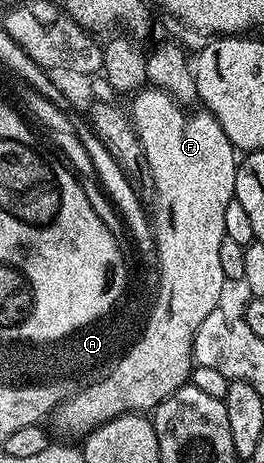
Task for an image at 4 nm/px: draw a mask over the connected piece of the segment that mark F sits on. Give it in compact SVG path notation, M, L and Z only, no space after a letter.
M147 86L145 89L139 90L137 94L133 96L134 99L134 113L132 112L132 122L135 133L138 135L139 143L142 146L142 155L147 159L147 168L150 171L150 176L153 179L152 186L152 194L154 193L154 211L152 207L152 230L154 233L154 247L156 248L156 252L158 251L158 263L156 262L156 271L157 271L157 280L158 280L158 296L155 298L157 302L157 310L154 311L154 318L150 320L150 328L149 331L146 332L146 339L142 339L142 343L138 344L138 347L134 348L134 353L130 355L129 359L126 359L124 363L122 363L121 367L118 367L117 371L114 372L114 375L109 376L108 380L103 380L99 378L95 381L91 387L86 387L83 391L78 391L74 396L63 398L62 402L58 404L56 408L56 418L58 417L58 427L63 431L66 435L79 435L79 437L85 437L90 434L91 431L96 430L100 425L104 425L108 421L115 419L116 417L120 417L121 415L125 415L127 413L150 413L153 412L155 407L158 407L162 402L165 401L168 397L172 397L172 393L176 393L176 389L180 389L181 387L187 386L190 372L194 370L196 364L194 362L194 338L196 337L196 329L200 329L200 325L204 321L204 317L208 317L208 313L212 313L213 311L219 310L220 304L218 303L222 299L222 286L228 283L226 278L226 274L224 273L224 268L220 266L220 241L226 238L226 230L224 229L224 209L228 209L228 201L232 201L234 197L234 186L236 185L236 173L238 172L238 164L239 160L237 158L234 159L234 155L236 156L236 148L234 144L228 141L228 133L224 133L224 129L220 125L220 121L216 121L216 117L210 111L205 109L197 109L198 111L190 111L194 109L187 109L183 104L178 103L176 100L171 97L166 91L161 91L158 87Z

